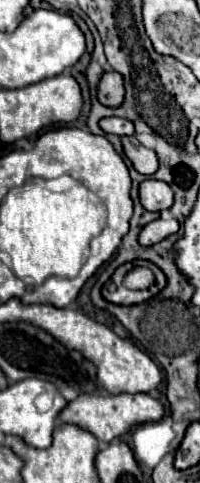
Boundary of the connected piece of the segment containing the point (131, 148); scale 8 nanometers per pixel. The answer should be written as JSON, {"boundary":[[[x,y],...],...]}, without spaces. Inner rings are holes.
{"boundary":[[[123,137],[121,143],[123,143],[125,157],[133,163],[135,171],[139,171],[143,175],[153,175],[157,171],[159,163],[157,163],[155,151],[143,147],[135,137]]]}

